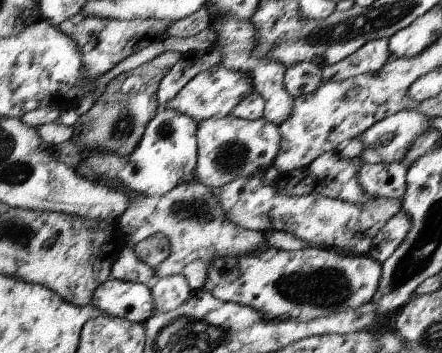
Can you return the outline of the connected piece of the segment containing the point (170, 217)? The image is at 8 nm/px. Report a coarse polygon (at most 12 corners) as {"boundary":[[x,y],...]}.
{"boundary":[[197,179],[132,197],[128,241],[163,232],[171,253],[146,282],[181,273],[202,289],[215,255],[268,245],[226,219]]}

